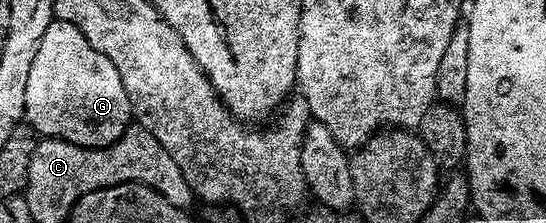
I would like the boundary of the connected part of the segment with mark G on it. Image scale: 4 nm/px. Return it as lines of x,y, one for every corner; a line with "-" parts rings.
60,20
50,21
41,37
35,64
31,64
31,76
27,76
24,117
36,128
38,135
66,138
93,150
110,150
112,146
120,146
139,126
137,105
119,68
94,50
69,22

